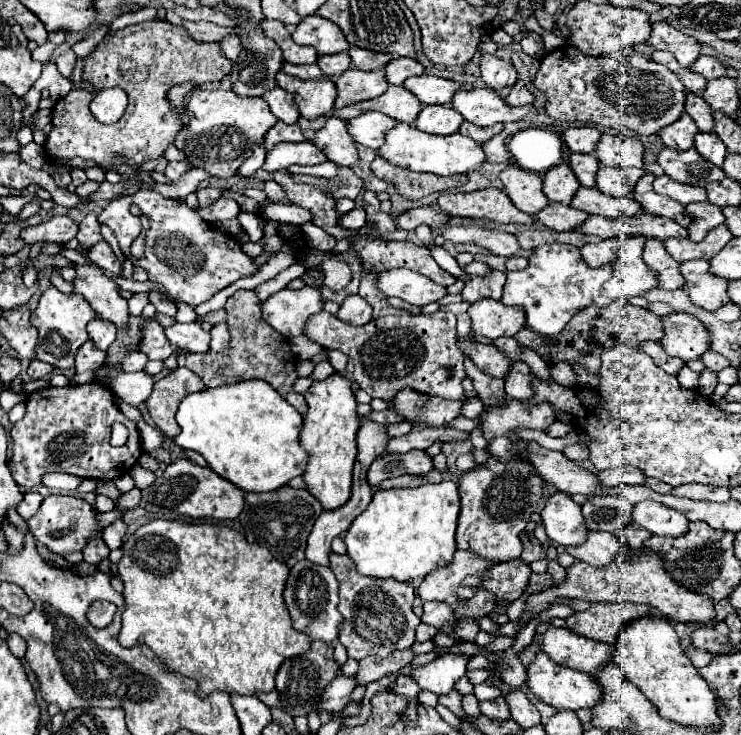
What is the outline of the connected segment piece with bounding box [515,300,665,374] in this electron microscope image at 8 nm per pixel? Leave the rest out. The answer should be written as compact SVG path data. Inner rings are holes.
M617 300L607 308L597 308L597 306L585 308L585 312L579 312L577 316L573 316L573 320L557 336L541 336L531 332L529 328L523 328L517 332L515 340L535 350L549 366L557 362L581 364L589 374L597 374L597 368L601 368L601 352L605 352L605 348L613 348L613 344L619 344L619 342L629 344L631 348L641 348L645 340L659 342L663 334L665 332L663 332L661 316L641 306L633 306L633 304L621 306L621 300Z

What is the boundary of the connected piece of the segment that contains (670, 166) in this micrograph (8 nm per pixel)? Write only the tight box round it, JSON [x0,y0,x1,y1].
[659,148,725,186]

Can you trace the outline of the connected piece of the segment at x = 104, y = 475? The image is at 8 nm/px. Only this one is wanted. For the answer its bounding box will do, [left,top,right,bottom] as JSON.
[9,382,143,488]

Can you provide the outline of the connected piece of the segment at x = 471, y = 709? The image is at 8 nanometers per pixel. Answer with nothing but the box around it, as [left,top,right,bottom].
[463,694,481,716]

